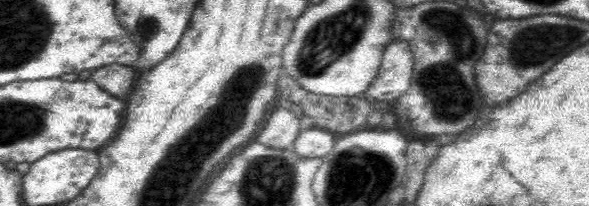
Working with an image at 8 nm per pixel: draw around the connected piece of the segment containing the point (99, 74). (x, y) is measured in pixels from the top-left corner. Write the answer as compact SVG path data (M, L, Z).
M110 64L93 73L93 81L113 97L125 97L133 85L133 69L131 66Z

